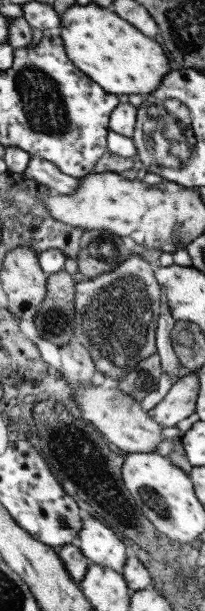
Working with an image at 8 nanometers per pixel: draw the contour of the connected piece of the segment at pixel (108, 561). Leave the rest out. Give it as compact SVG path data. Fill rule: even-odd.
M81 517L82 529L76 535L75 544L86 559L96 565L118 572L122 570L128 555L128 545L108 527L92 517Z

